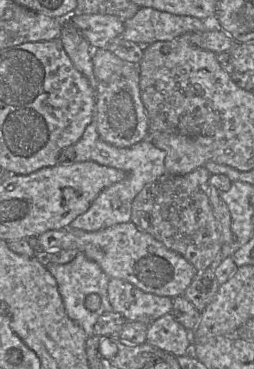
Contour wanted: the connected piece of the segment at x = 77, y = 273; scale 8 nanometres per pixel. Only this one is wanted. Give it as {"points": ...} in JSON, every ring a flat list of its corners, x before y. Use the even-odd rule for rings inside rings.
{"points":[[78,252,76,257,69,263,49,264,46,268,57,281,58,290,68,317,78,323,88,337,94,334,94,325,98,318,105,312,112,311,107,292,110,278,95,261,86,257,82,252],[90,294,100,296,100,307,95,311,90,311,85,306,85,299]]}

